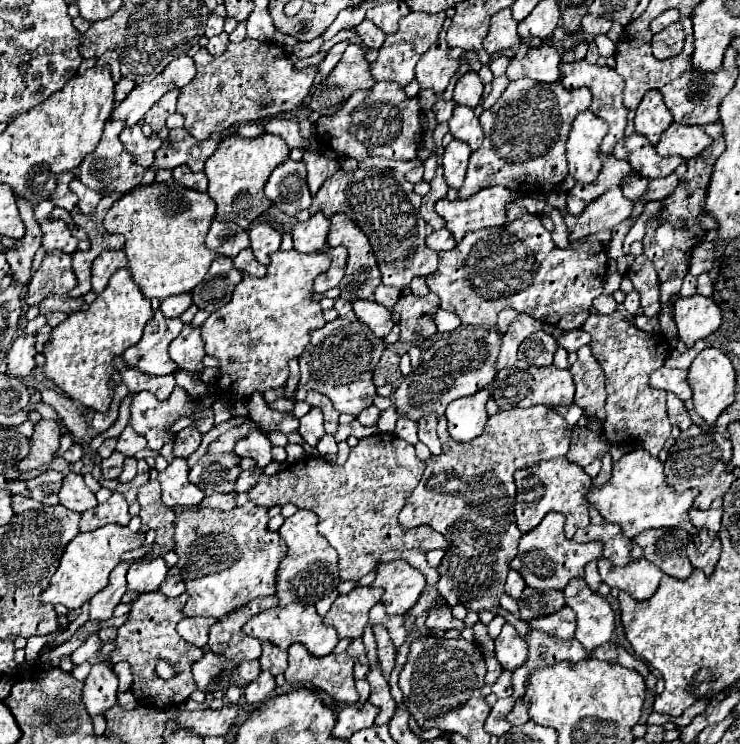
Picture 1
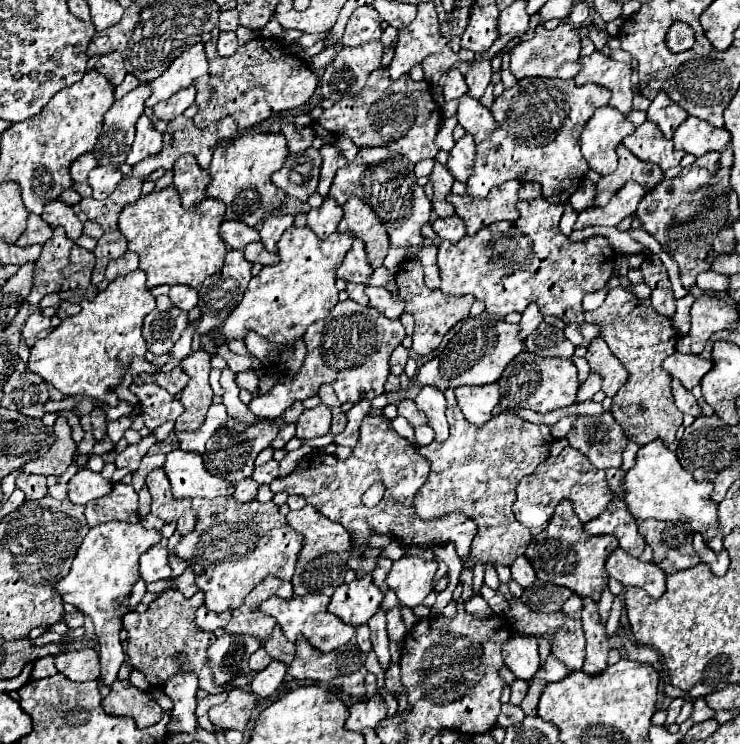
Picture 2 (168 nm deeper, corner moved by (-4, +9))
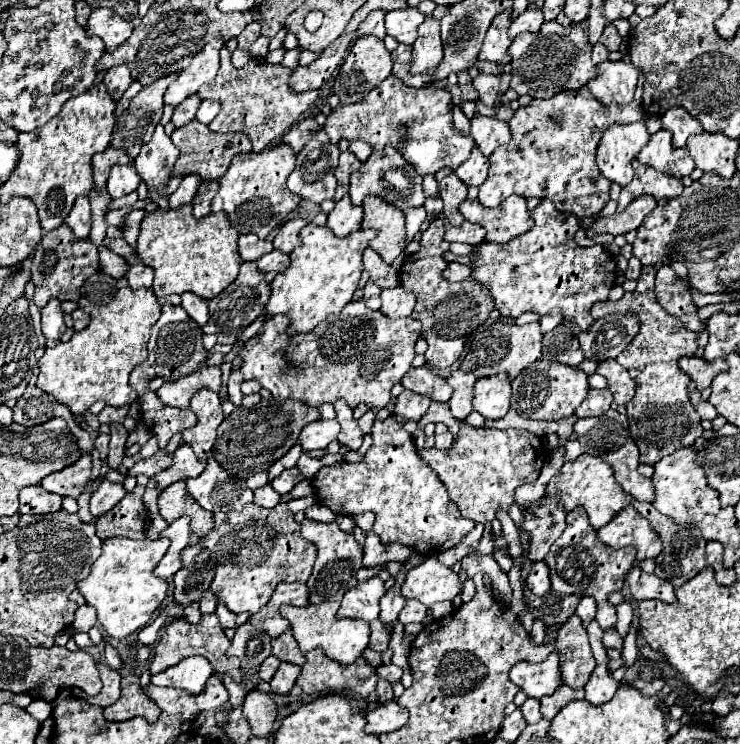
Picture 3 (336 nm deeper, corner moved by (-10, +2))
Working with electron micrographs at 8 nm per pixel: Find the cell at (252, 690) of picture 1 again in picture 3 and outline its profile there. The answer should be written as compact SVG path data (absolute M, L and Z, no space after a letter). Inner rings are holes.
M281 663L277 673L273 675L273 679L269 681L271 693L273 695L287 695L291 691L291 687L295 685L295 679L299 677L299 671L301 671L301 667L297 667L297 665Z

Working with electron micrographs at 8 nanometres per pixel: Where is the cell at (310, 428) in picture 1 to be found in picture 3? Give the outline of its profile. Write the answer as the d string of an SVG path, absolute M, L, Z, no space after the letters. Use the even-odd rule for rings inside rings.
M319 419L301 429L299 443L301 443L303 451L325 449L331 441L337 439L337 435L339 435L337 419Z

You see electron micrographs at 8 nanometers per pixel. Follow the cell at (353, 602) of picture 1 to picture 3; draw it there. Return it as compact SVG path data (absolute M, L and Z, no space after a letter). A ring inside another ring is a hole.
M371 577L369 581L355 585L343 595L337 615L347 619L363 619L371 623L379 617L379 599L383 595L385 595L383 581L379 577Z

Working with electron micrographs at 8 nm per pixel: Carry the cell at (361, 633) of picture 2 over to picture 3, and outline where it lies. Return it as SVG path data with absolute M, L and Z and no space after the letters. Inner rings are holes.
M379 619L371 621L371 641L369 641L369 649L383 653L387 649L387 645L389 645L387 627Z

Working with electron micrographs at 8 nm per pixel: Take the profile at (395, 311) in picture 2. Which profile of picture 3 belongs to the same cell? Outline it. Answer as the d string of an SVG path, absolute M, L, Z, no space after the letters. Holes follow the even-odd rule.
M403 287L381 291L381 301L383 301L381 311L389 319L407 317L413 313L413 307L415 307L415 295L407 293Z

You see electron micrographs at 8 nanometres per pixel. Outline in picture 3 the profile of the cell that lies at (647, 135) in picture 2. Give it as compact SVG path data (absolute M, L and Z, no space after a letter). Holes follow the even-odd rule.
M663 129L657 131L655 135L651 135L649 143L637 155L637 161L641 161L647 167L653 167L657 171L663 171L667 175L673 175L673 177L691 175L691 171L695 169L695 163L693 163L689 151L685 147L675 149L671 145L671 133L663 131Z

